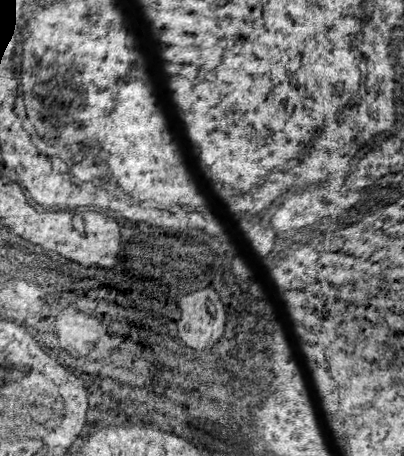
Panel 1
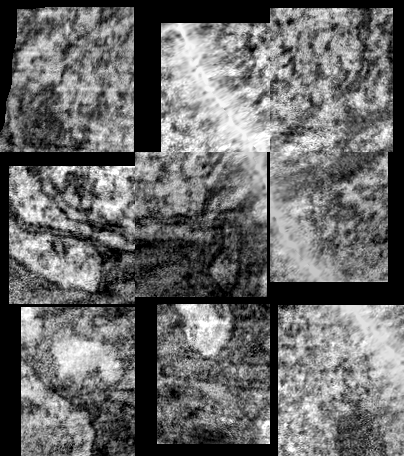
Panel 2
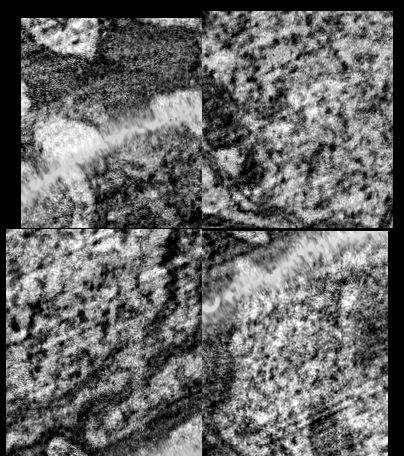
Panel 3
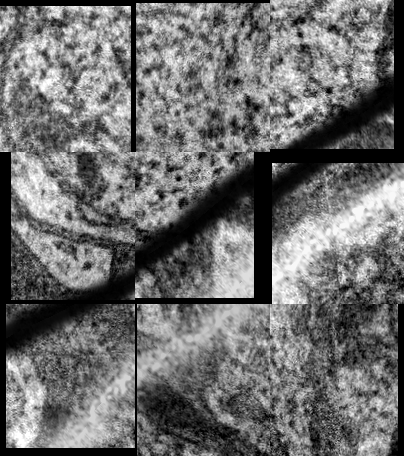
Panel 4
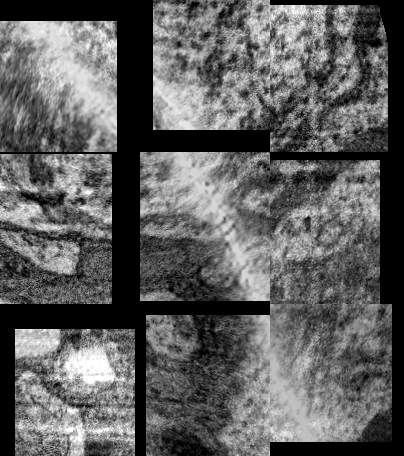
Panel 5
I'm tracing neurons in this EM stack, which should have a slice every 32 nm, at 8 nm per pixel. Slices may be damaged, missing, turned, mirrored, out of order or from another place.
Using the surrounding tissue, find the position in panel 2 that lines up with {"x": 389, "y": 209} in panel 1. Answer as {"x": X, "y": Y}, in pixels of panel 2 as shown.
{"x": 382, "y": 164}

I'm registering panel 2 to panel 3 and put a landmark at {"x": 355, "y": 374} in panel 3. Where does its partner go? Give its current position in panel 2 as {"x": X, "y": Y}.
{"x": 388, "y": 384}

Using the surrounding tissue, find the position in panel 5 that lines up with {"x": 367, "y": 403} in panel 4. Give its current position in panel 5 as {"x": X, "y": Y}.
{"x": 338, "y": 407}

